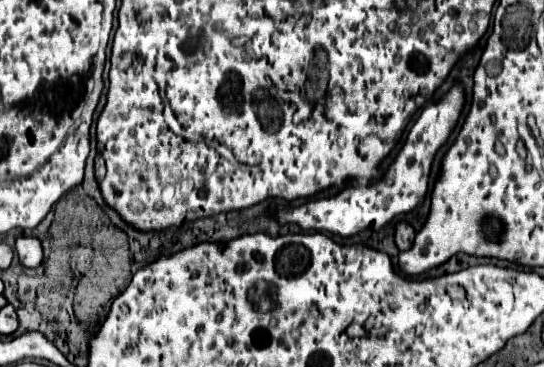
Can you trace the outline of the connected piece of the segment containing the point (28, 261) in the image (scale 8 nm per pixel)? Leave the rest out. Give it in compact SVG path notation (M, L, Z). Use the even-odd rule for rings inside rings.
M22 236L16 240L16 254L26 268L38 268L44 260L42 242L34 236Z

